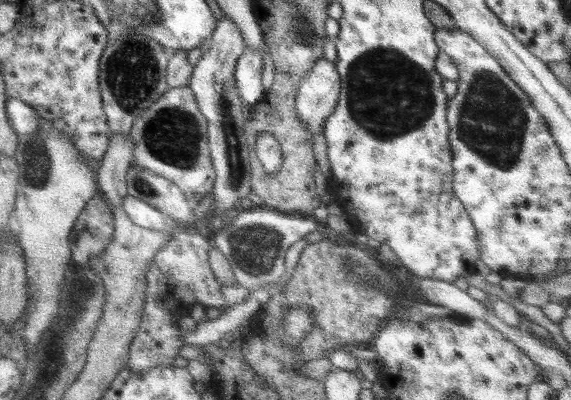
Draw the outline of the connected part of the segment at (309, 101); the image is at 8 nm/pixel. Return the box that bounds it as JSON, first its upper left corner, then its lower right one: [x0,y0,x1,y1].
[295,58,340,136]

